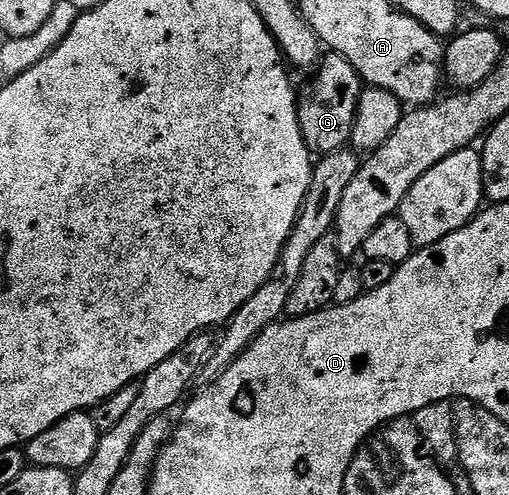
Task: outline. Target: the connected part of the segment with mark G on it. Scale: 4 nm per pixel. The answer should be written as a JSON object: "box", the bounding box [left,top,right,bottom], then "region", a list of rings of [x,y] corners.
{"box":[299,52,365,157],"region":[[[328,52],[322,58],[313,76],[315,76],[315,94],[312,95],[308,105],[305,103],[299,105],[299,126],[309,152],[319,157],[327,157],[350,146],[357,103],[365,86],[357,71],[353,71],[353,63],[332,52]]]}

